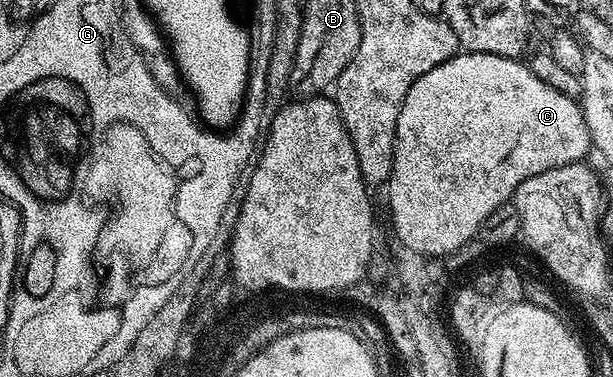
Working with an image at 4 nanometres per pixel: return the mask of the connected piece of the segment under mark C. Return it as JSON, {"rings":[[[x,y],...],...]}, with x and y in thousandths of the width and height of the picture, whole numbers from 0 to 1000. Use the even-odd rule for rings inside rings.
{"rings":[[[752,135],[728,164],[721,164],[721,175],[708,175],[708,186],[701,186],[701,196],[688,196],[688,207],[682,207],[682,218],[675,218],[675,228],[669,228],[656,292],[649,302],[643,440],[630,491],[646,626],[669,666],[687,676],[705,663],[724,668],[726,658],[744,658],[744,647],[750,647],[750,637],[757,637],[763,626],[763,615],[773,615],[783,578],[791,576],[793,565],[806,568],[806,557],[812,557],[812,538],[821,533],[822,523],[842,515],[845,493],[852,493],[852,483],[858,483],[858,472],[871,472],[871,462],[891,462],[891,451],[904,451],[910,440],[945,435],[966,390],[967,377],[948,297],[948,279],[938,263],[900,236],[891,218],[884,218],[883,207],[874,207],[860,167],[832,149]]]}

